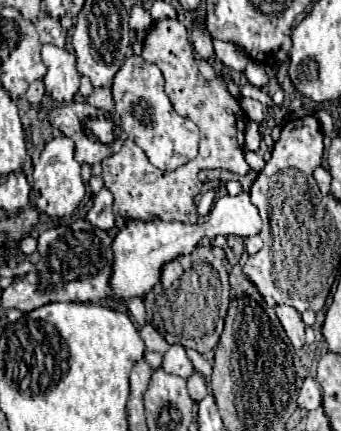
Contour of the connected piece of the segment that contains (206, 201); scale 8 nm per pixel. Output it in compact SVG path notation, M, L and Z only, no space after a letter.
M220 181L220 185L216 185L216 187L208 189L208 191L202 195L202 199L200 199L200 203L198 203L198 213L200 213L200 215L206 215L206 213L210 211L210 207L212 207L212 203L214 203L216 193L218 193L222 187L224 187L224 181Z

